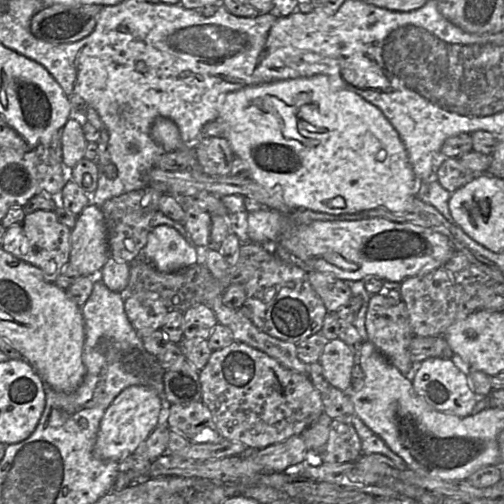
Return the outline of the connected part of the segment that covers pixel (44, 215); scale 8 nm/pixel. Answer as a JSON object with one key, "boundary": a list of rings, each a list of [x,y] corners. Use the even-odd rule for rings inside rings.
{"boundary":[[[36,210],[26,214],[20,224],[14,224],[6,228],[1,246],[18,259],[40,268],[45,280],[54,283],[69,262],[70,237],[71,229],[59,221],[54,211]]]}

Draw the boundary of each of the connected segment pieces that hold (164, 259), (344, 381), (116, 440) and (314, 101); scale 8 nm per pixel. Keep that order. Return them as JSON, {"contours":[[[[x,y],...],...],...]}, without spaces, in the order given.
{"contours":[[[[165,224],[150,230],[141,255],[157,270],[165,273],[190,267],[198,261],[195,245]]],[[[339,338],[328,340],[318,362],[332,387],[343,392],[350,389],[355,354],[346,343]]],[[[133,385],[125,388],[106,409],[101,419],[94,453],[108,461],[121,461],[133,454],[160,423],[166,423],[169,404],[151,388]]],[[[325,75],[299,77],[249,85],[228,92],[224,96],[222,103],[220,103],[217,119],[225,123],[225,138],[229,142],[234,155],[247,163],[250,178],[265,188],[270,194],[282,200],[291,210],[309,209],[315,212],[332,215],[358,215],[374,209],[384,209],[391,212],[391,214],[412,212],[412,202],[416,198],[417,179],[399,134],[377,107],[355,92],[335,88]]]]}

